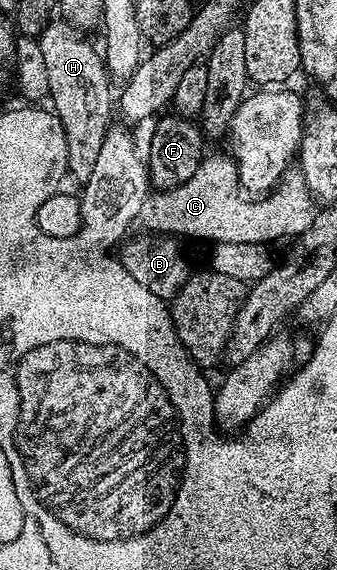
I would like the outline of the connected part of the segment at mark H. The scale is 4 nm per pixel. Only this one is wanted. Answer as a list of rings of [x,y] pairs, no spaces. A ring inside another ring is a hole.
[[[64,19],[50,20],[46,29],[41,32],[39,44],[43,51],[43,59],[49,68],[49,97],[52,112],[54,112],[63,127],[64,137],[67,139],[67,163],[66,172],[68,176],[83,185],[91,177],[91,172],[95,169],[96,160],[99,159],[99,151],[103,147],[103,139],[110,128],[109,116],[115,113],[114,98],[109,98],[109,85],[111,78],[109,70],[105,68],[102,54],[88,41],[86,34],[82,30],[74,29],[68,21]]]

